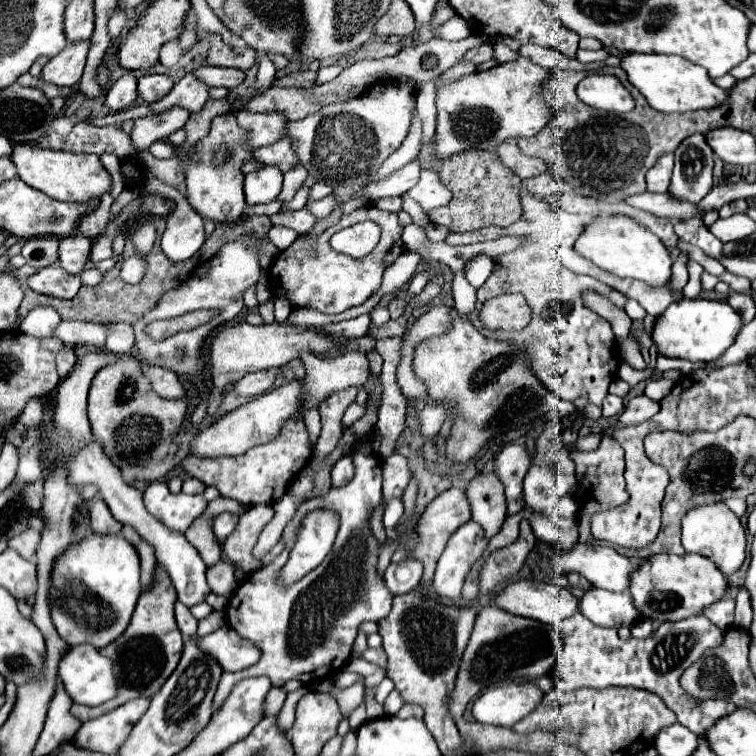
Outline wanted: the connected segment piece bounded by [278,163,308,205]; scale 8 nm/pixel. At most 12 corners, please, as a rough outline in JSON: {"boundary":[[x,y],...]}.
{"boundary":[[300,163],[284,173],[278,197],[286,205],[308,177]]}

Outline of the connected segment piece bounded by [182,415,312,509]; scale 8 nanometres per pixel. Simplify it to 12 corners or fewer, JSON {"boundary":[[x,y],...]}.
{"boundary":[[302,415],[238,457],[182,469],[242,507],[274,505],[312,459]]}

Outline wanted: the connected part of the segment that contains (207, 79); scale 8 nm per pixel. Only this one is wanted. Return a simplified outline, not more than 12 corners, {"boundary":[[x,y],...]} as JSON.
{"boundary":[[200,67],[194,75],[208,87],[238,87],[244,71]]}

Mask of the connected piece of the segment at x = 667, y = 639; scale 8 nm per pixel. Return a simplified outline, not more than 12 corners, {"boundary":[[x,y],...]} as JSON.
{"boundary":[[576,613],[552,669],[580,687],[652,691],[700,739],[736,709],[684,697],[684,669],[724,633],[702,615],[620,639]]}

